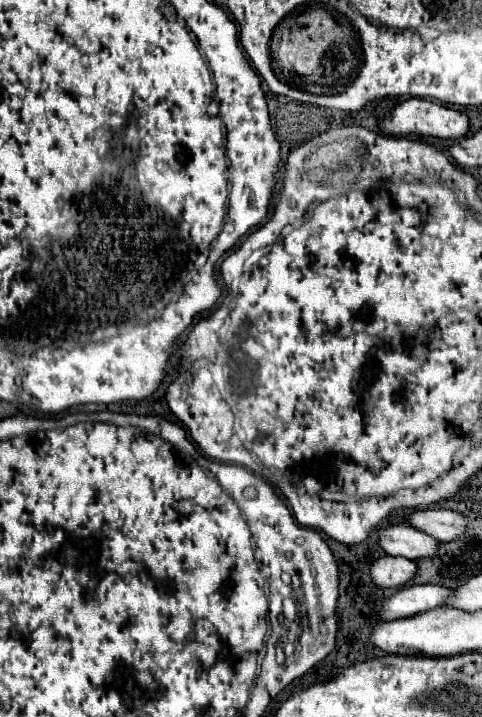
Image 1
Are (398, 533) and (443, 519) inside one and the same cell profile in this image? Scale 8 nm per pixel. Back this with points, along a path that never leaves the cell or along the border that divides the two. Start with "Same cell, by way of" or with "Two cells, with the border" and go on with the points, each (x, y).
Two cells, with the border (406, 524), (415, 528), (415, 530), (420, 530), (421, 532), (426, 532), (429, 536), (434, 536), (435, 540), (438, 541), (438, 543)

